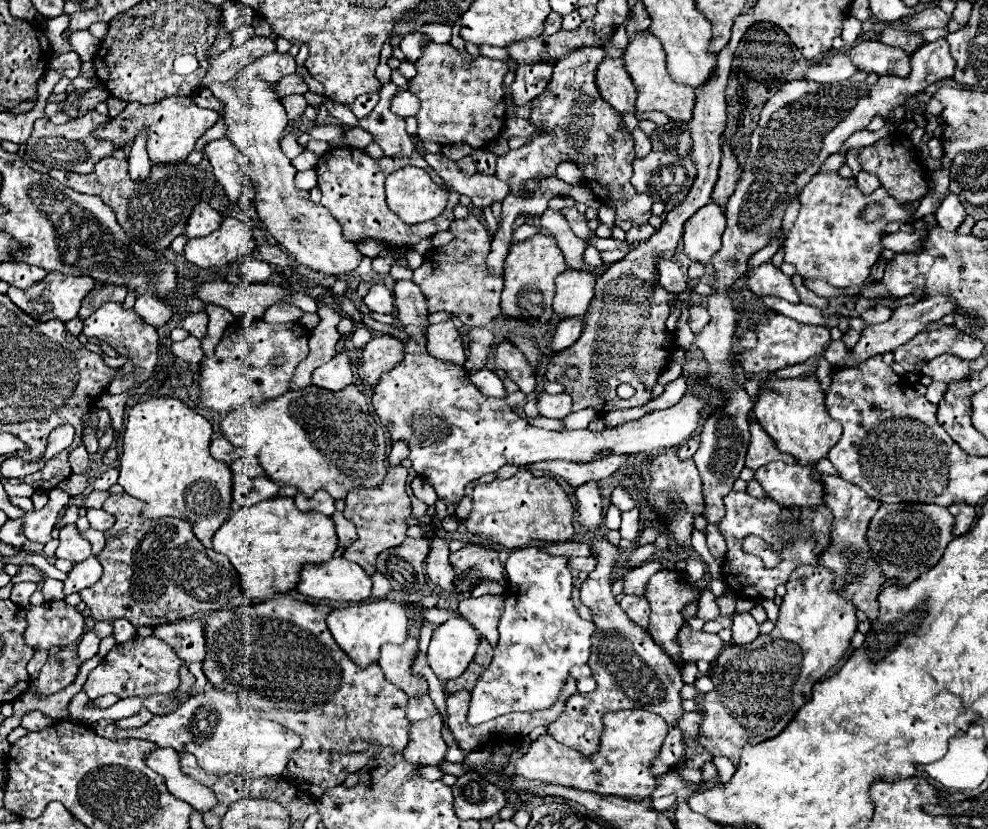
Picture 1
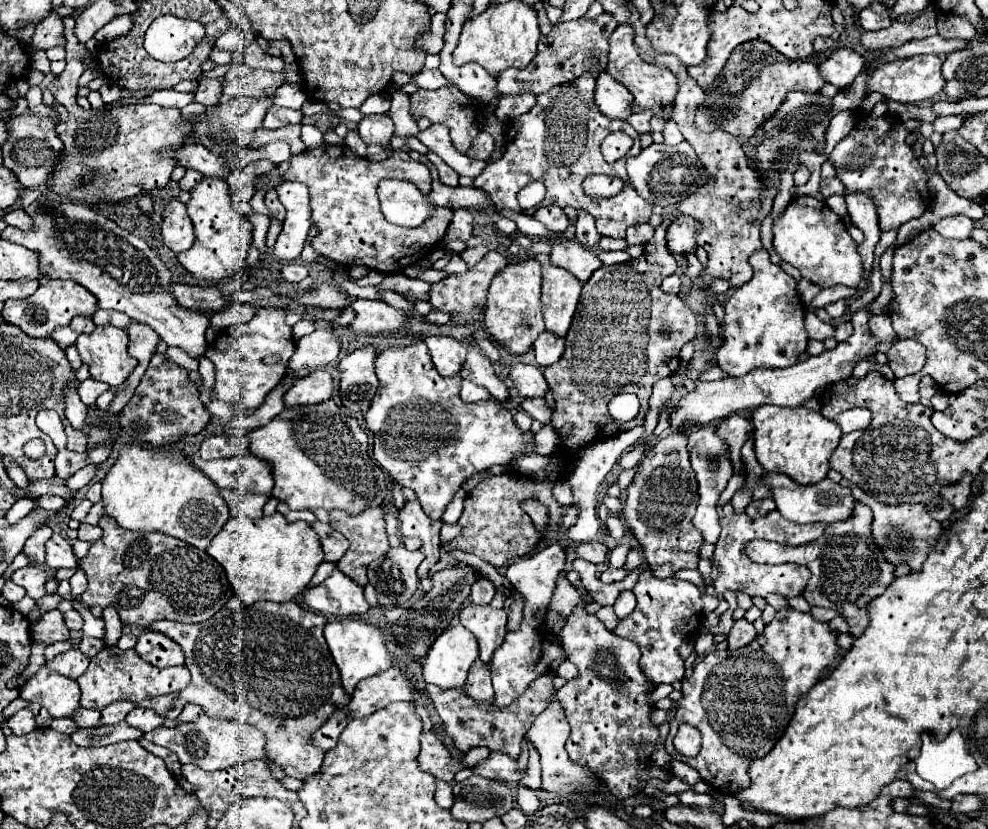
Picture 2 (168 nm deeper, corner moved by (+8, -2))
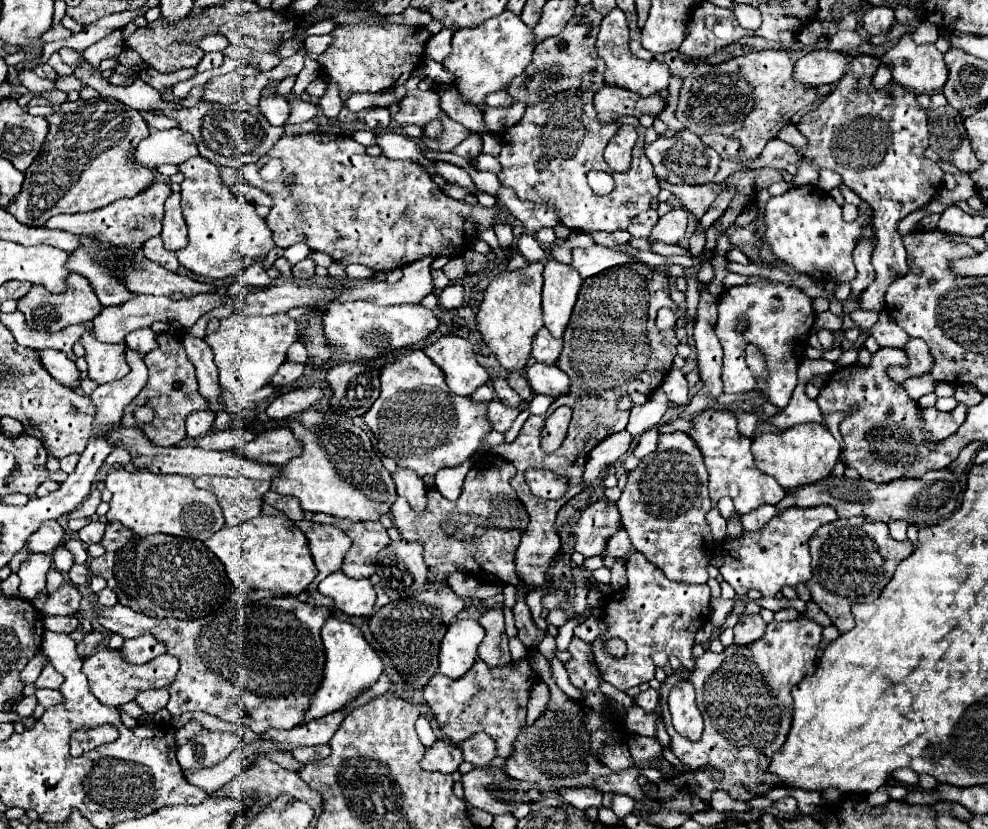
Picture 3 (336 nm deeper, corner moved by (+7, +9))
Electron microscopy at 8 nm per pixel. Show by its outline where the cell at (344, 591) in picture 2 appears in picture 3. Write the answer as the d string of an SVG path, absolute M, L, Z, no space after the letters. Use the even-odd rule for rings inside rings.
M341 570L329 574L319 584L319 592L329 596L333 604L349 616L371 616L375 604L375 590L367 578L355 580Z

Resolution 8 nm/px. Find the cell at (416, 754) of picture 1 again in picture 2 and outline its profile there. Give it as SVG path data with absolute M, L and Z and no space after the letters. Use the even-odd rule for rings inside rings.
M426 731L422 733L420 737L420 743L422 743L422 749L420 749L420 769L434 775L436 779L442 779L442 781L454 781L454 775L466 767L472 767L476 763L480 763L480 759L486 759L488 757L488 749L480 747L480 749L472 749L466 753L466 757L462 761L456 761L450 757L448 749L436 739L436 735L432 731Z

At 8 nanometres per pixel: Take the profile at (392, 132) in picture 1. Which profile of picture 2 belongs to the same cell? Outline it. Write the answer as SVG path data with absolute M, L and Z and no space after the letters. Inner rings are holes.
M370 115L370 117L364 117L360 121L358 133L360 133L360 137L364 139L366 145L370 145L370 143L384 145L394 135L394 123L386 115Z

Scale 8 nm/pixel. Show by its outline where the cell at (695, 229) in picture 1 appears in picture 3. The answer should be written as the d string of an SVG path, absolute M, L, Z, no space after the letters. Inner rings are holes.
M673 208L659 218L659 224L655 224L651 238L667 244L677 244L685 236L687 222L689 222L689 214L683 208Z

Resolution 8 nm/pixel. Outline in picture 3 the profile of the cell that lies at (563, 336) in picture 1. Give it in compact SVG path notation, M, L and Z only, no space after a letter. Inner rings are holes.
M541 328L537 332L537 336L533 338L533 350L531 356L537 362L545 362L545 364L555 364L559 354L563 350L563 340L557 340L551 336L551 332L547 332L545 328Z

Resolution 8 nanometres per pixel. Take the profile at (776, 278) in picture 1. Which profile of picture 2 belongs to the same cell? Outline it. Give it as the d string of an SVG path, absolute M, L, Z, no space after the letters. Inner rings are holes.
M764 249L750 257L750 265L754 269L752 281L738 287L724 305L724 341L716 359L728 377L740 377L752 367L792 367L808 347L808 333L804 329L806 305L796 291L794 277L784 273L780 265L774 265Z

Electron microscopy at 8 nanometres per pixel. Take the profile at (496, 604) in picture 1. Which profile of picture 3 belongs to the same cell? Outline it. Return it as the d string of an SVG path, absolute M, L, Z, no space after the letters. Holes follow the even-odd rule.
M499 606L487 608L479 616L479 624L485 628L485 638L479 646L479 658L485 660L489 666L507 666L509 656L509 638L505 634L505 618Z

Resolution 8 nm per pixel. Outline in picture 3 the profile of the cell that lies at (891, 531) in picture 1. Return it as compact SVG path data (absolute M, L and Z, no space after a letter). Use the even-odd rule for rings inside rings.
M891 520L889 522L889 534L895 540L905 540L907 528L909 528L909 524L905 524L905 520Z

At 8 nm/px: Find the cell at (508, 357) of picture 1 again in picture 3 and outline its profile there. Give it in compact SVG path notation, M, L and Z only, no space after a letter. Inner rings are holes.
M531 364L523 368L523 374L537 394L545 394L551 398L567 394L571 386L569 376L553 364Z

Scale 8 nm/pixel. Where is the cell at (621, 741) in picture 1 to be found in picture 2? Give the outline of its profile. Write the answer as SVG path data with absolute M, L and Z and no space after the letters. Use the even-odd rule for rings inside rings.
M492 751L488 759L474 765L472 771L476 775L482 775L484 779L498 779L498 781L508 781L508 783L510 781L518 783L524 777L524 773L516 771L516 761L508 759L508 755L498 753L498 751Z

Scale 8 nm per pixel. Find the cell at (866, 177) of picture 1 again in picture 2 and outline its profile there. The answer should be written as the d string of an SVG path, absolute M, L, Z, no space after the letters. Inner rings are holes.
M846 195L848 203L848 213L852 225L856 225L864 233L864 241L858 245L858 253L862 259L862 279L868 279L872 271L872 259L874 259L874 247L880 239L880 229L878 229L878 215L874 209L872 199L868 195Z

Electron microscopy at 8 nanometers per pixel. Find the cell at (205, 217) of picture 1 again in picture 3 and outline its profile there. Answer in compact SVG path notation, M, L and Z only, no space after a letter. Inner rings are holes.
M173 192L165 202L165 216L163 216L163 244L167 250L179 250L187 244L187 224L181 214L181 196Z

